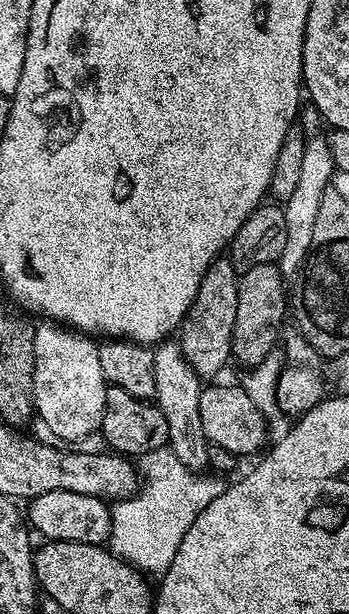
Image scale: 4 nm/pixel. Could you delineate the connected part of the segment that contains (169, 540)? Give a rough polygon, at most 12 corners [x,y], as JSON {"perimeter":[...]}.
{"perimeter":[[169,449],[111,504],[110,550],[163,573],[222,483]]}

